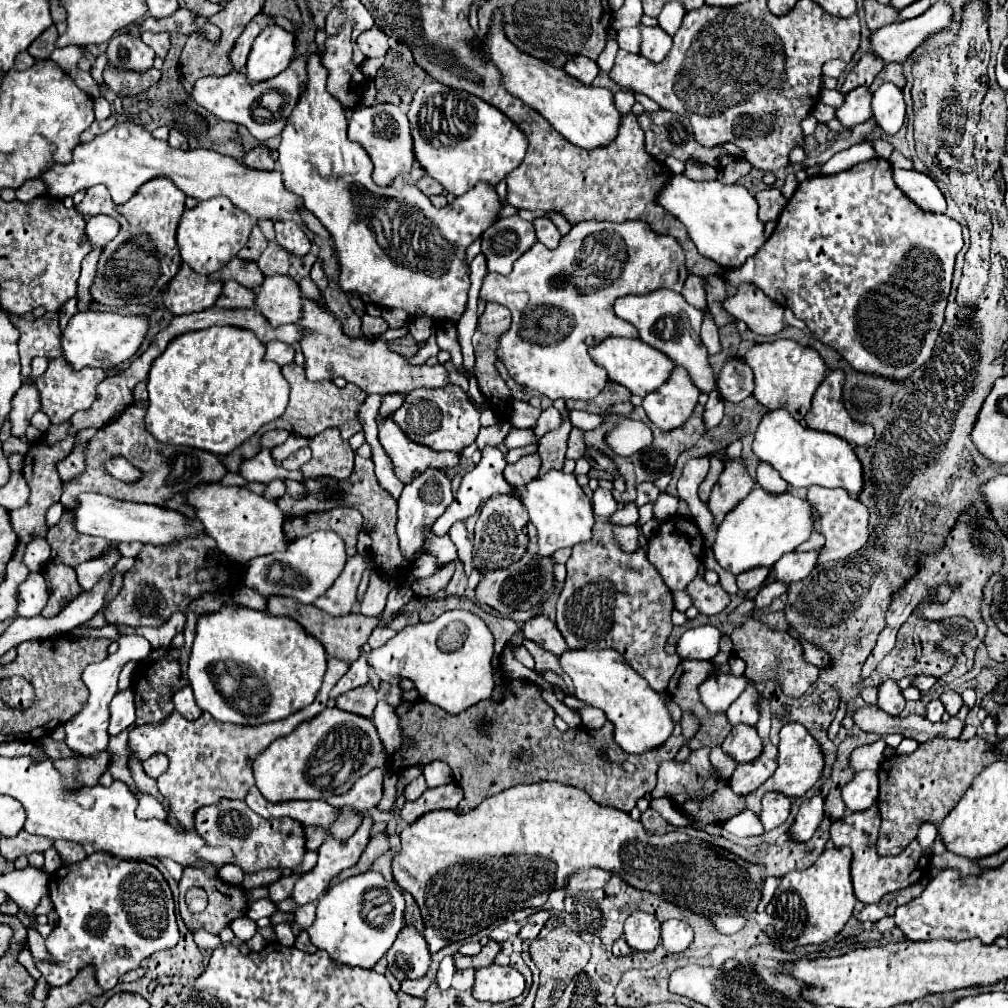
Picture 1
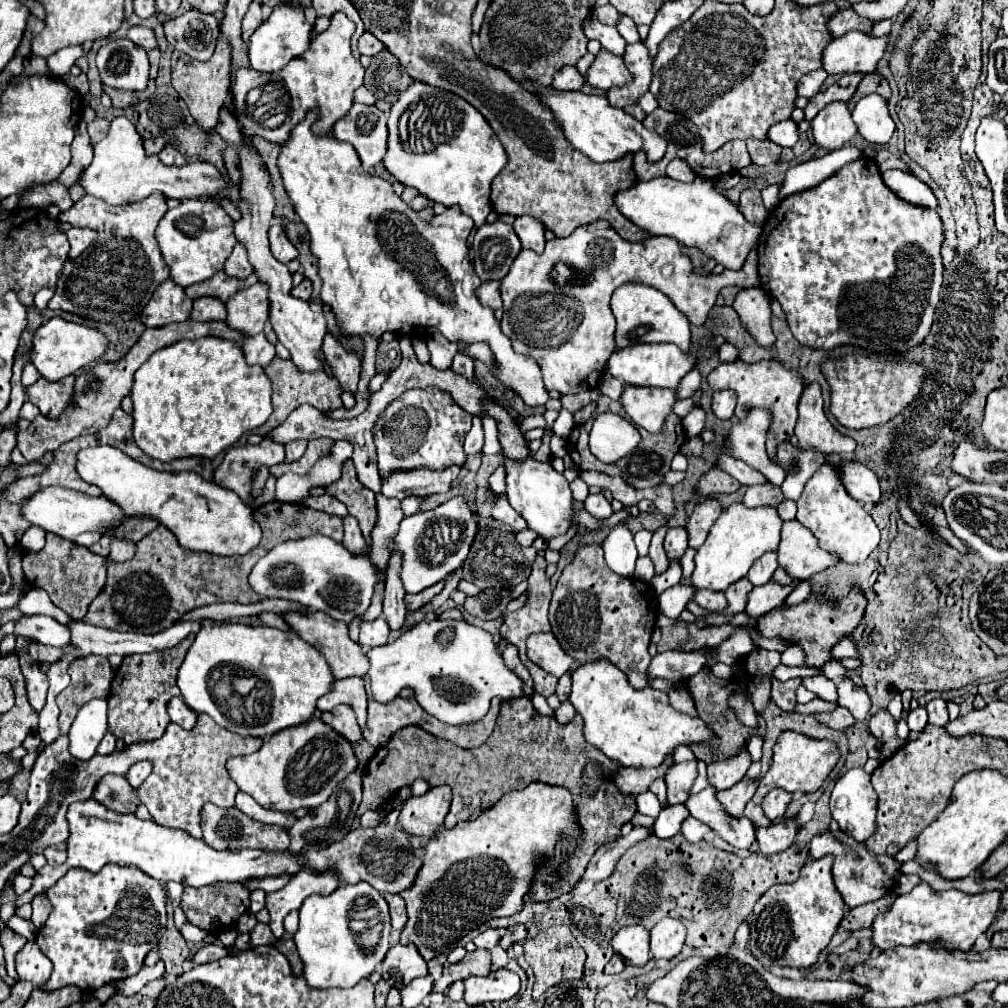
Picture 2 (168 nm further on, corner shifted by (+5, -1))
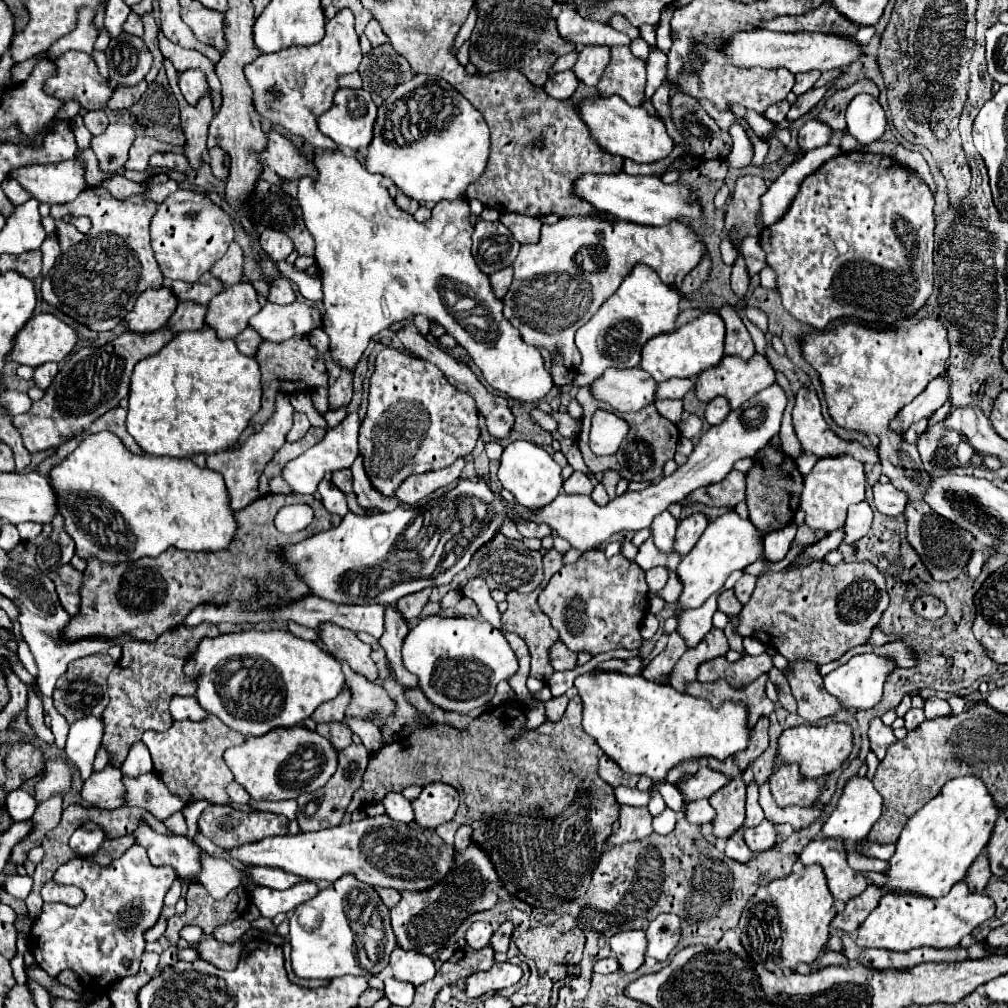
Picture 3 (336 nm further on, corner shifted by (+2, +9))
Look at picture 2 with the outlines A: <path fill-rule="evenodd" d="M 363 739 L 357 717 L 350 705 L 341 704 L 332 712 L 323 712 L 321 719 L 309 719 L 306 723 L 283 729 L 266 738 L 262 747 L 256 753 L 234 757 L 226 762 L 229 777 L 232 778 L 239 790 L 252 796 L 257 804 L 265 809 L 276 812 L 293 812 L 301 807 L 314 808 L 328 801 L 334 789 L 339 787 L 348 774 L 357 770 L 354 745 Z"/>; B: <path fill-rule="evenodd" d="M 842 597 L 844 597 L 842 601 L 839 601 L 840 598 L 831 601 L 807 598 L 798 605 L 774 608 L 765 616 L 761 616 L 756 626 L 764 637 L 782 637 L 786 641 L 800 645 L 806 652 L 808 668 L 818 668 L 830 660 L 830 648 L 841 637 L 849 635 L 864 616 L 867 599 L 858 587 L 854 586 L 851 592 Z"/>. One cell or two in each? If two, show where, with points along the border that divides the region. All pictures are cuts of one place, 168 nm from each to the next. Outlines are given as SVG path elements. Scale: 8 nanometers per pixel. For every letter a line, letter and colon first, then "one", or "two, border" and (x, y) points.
A: two, border (321, 717), (325, 723), (329, 724), (340, 735), (354, 744)
B: one

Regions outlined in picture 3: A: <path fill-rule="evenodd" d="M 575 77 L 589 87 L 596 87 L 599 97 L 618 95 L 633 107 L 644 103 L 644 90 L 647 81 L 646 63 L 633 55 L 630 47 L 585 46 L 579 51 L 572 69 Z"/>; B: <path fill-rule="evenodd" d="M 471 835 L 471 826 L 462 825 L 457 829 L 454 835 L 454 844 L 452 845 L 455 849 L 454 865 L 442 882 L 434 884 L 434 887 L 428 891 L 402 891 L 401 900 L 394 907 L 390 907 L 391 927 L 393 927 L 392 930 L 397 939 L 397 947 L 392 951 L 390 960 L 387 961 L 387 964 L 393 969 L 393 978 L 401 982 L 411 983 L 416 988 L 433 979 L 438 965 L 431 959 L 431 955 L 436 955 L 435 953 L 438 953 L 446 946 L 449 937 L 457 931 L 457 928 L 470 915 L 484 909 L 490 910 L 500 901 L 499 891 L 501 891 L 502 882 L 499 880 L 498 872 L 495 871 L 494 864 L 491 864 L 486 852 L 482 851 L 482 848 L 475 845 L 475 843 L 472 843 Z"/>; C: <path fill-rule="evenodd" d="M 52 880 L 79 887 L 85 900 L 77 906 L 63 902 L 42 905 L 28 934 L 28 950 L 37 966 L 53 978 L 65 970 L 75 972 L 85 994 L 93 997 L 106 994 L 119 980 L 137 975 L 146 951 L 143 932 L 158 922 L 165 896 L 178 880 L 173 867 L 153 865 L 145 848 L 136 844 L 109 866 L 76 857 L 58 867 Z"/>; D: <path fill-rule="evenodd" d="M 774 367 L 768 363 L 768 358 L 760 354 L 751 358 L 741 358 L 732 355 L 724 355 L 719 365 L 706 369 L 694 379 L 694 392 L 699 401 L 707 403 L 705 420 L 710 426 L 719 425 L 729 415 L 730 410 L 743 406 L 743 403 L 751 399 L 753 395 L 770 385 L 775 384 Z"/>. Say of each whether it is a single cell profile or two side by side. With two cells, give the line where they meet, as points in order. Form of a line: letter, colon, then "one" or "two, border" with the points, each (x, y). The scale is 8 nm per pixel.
A: two, border (610, 48), (608, 62), (595, 85)
B: two, border (397, 946), (405, 950), (416, 950), (430, 958)
C: one
D: two, border (707, 404), (715, 396), (719, 395), (726, 400), (730, 409)

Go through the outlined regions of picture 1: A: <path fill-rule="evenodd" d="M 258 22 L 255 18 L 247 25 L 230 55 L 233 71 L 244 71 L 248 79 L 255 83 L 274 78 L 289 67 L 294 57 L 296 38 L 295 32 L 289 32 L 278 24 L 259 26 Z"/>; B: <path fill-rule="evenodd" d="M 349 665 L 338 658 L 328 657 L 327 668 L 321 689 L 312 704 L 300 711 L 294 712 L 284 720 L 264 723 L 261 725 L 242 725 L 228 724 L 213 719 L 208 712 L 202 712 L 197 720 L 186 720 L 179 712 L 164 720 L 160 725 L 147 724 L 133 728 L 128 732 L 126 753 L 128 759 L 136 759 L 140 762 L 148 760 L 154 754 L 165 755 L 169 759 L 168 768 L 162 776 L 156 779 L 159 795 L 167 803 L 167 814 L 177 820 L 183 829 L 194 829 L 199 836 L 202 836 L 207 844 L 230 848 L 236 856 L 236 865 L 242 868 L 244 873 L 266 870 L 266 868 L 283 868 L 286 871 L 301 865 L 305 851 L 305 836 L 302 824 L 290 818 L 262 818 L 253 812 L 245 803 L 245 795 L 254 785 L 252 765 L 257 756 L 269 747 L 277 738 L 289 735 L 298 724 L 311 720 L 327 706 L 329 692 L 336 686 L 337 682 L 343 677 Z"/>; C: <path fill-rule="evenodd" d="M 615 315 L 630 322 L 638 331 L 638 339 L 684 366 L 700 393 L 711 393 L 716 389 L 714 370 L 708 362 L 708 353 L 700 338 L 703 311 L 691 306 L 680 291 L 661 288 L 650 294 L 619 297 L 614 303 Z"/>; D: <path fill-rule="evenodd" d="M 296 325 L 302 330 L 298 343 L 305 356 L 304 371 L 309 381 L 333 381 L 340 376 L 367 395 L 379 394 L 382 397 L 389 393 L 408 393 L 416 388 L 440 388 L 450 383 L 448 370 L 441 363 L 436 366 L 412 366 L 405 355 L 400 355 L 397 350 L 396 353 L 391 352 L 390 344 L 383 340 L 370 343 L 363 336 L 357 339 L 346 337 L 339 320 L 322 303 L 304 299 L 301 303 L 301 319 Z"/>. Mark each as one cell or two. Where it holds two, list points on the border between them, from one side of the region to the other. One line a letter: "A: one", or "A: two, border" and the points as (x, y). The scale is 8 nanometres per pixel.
A: two, border (263, 26), (251, 44), (244, 70)
B: two, border (243, 800), (221, 798), (216, 803), (204, 805), (193, 818), (194, 828)
C: one
D: one

